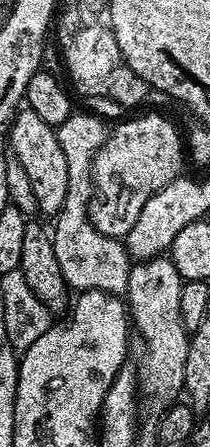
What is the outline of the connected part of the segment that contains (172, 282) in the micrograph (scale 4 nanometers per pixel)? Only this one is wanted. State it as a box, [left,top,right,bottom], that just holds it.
[124,254,191,410]

